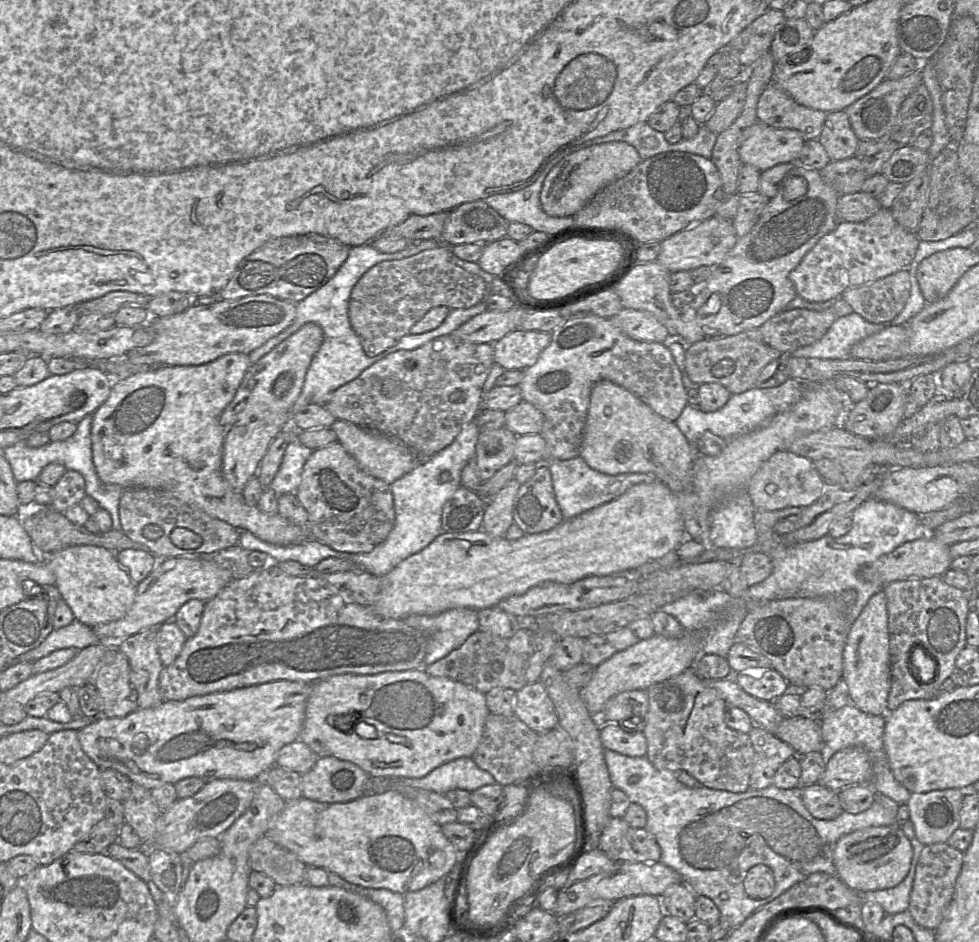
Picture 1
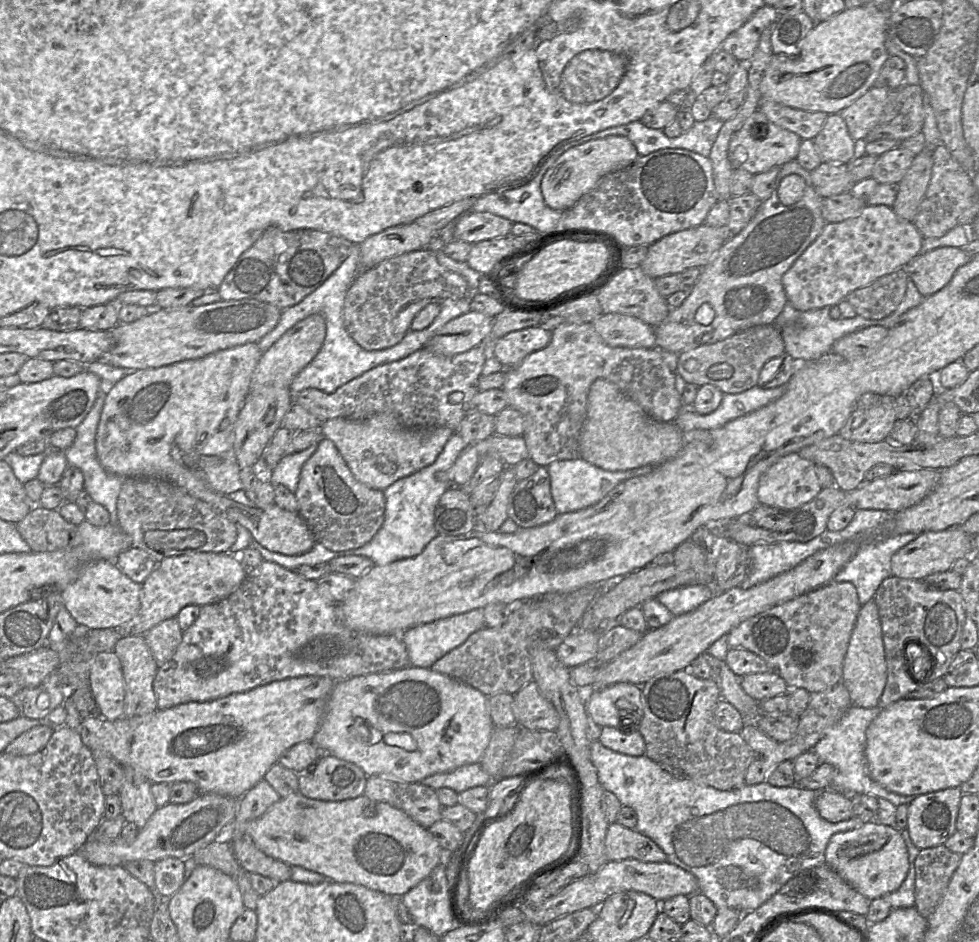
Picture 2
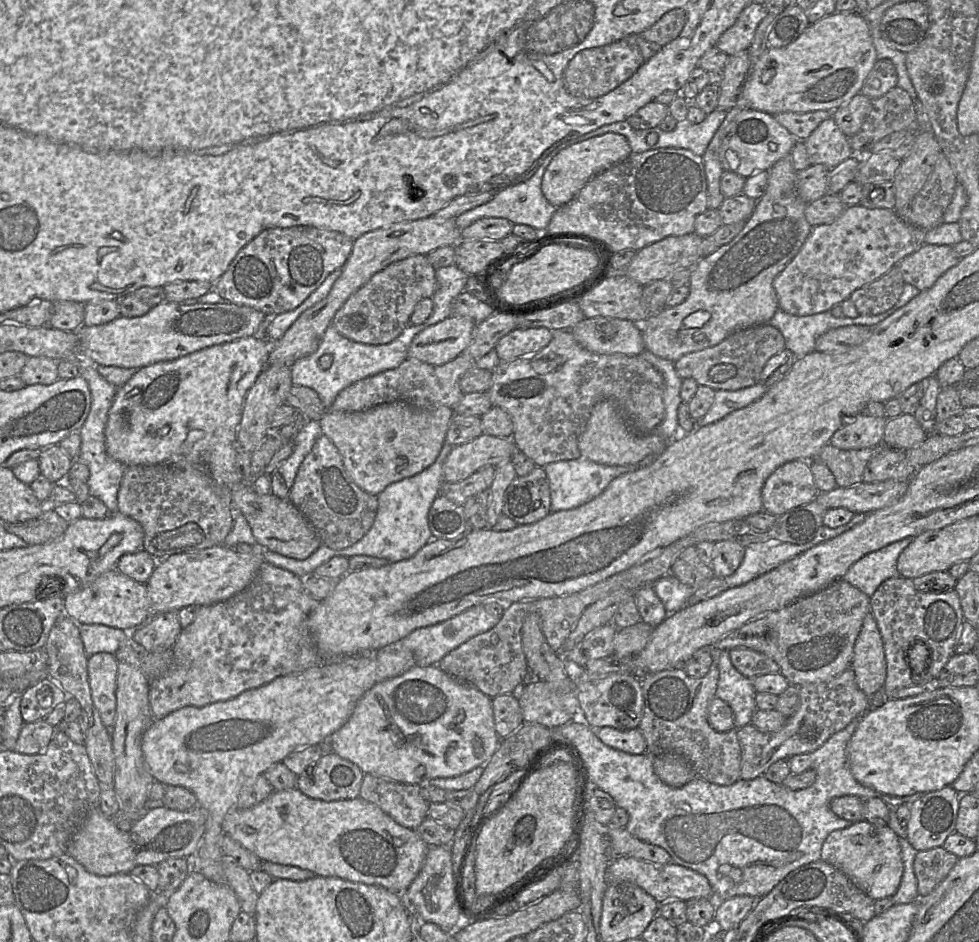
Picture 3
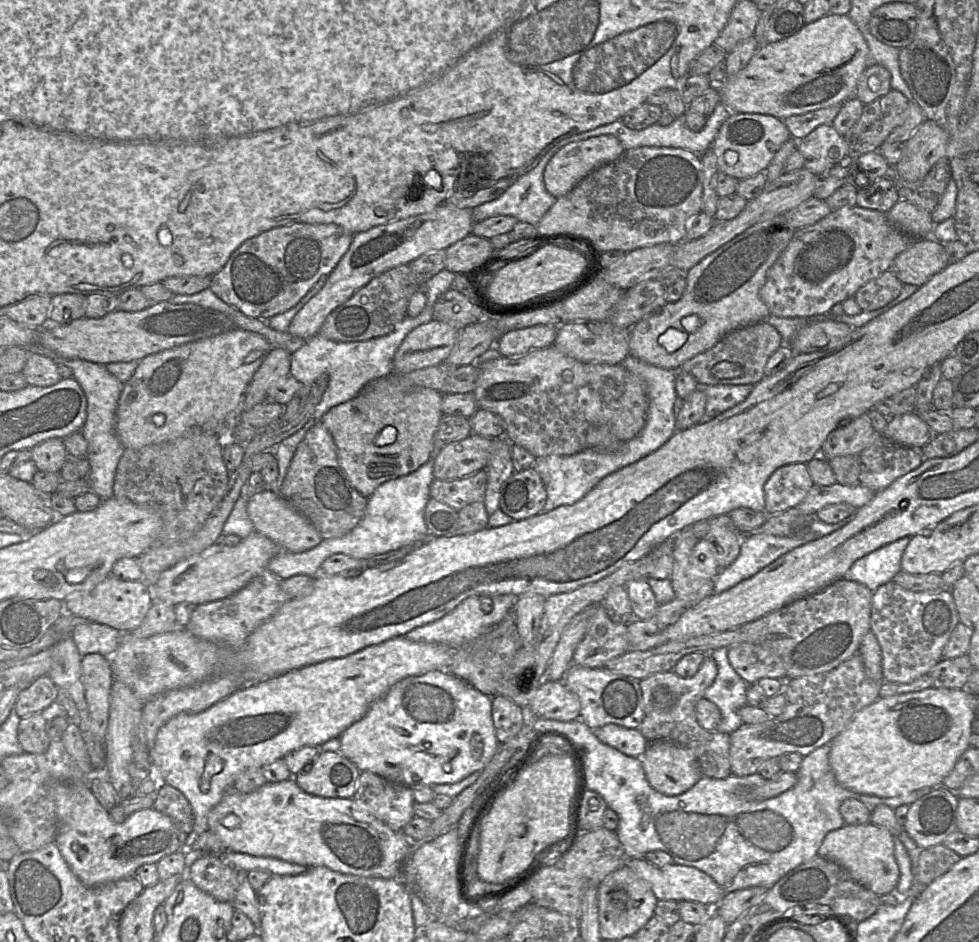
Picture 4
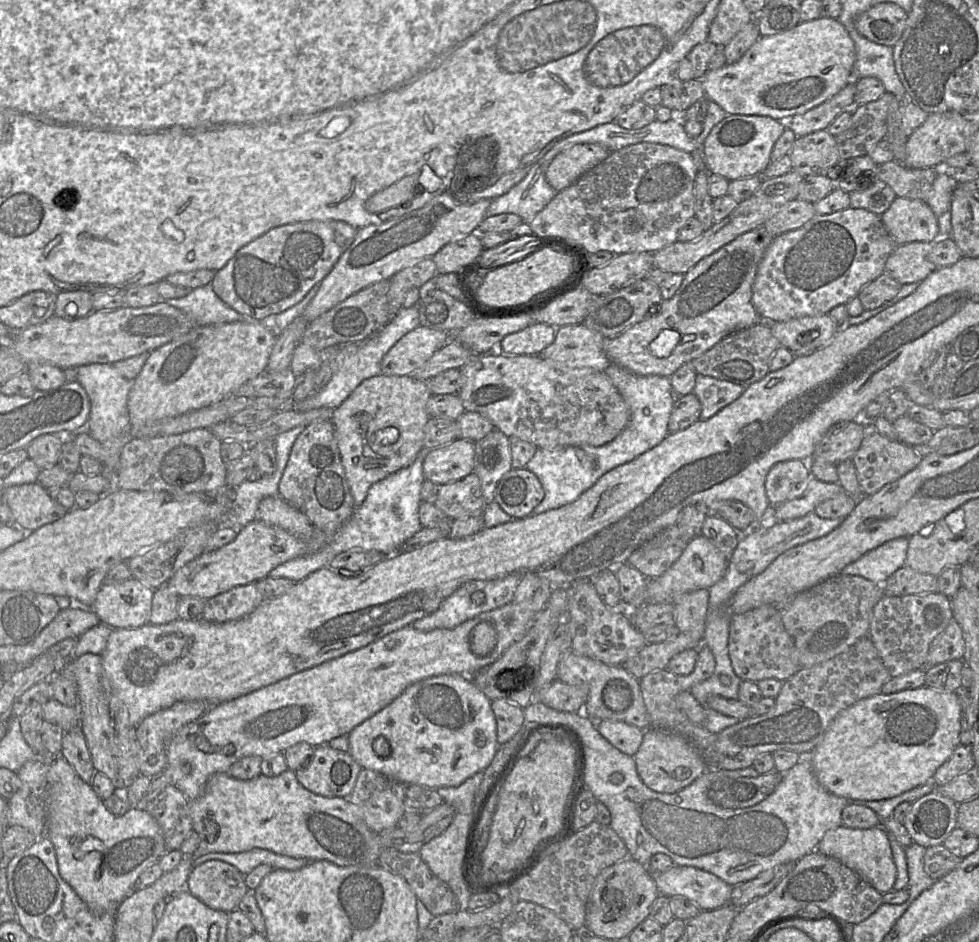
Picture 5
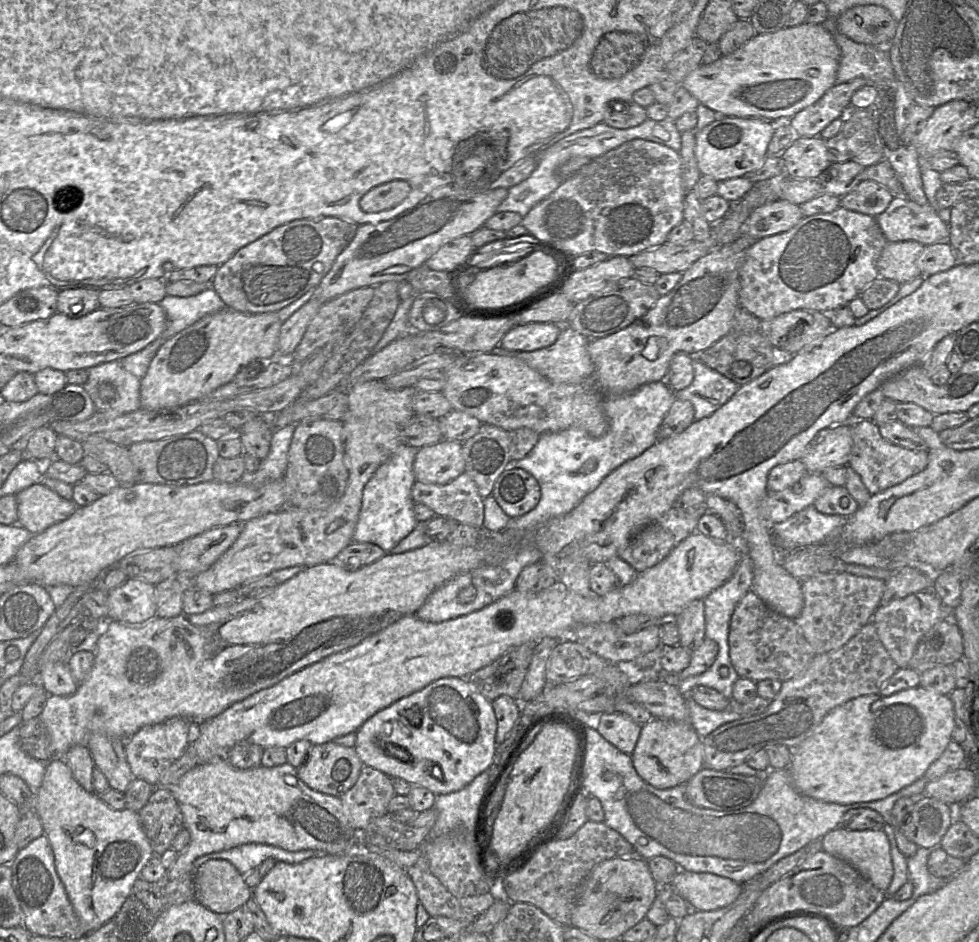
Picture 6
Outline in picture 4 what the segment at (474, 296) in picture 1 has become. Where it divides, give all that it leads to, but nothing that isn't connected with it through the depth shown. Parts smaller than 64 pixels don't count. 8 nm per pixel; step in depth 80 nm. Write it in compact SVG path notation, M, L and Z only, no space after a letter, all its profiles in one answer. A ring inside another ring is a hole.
M408 264L389 269L373 278L333 310L326 317L318 335L337 342L365 341L387 335L407 316L409 300L421 287Z

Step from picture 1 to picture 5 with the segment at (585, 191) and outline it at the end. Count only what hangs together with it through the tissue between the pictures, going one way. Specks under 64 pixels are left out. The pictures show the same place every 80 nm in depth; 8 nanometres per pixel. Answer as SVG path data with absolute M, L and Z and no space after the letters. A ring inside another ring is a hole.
M575 144L557 154L546 170L546 180L561 191L605 160L611 151L599 144Z

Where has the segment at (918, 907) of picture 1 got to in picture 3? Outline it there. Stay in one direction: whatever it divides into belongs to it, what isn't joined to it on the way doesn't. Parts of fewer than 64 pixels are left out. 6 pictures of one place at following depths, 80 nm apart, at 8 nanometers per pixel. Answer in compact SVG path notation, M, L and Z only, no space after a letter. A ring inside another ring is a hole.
M942 846L917 851L913 867L918 896L930 894L944 880L958 859L955 854Z

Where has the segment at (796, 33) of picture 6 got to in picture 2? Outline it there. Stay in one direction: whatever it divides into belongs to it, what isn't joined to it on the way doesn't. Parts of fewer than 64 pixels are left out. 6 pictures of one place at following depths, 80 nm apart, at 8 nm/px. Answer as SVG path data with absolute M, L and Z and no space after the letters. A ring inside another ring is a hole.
M863 4L845 8L825 21L817 21L801 41L798 56L773 53L760 84L761 99L805 111L821 111L828 115L839 113L873 86L881 67L890 56L885 48L889 13L888 9Z

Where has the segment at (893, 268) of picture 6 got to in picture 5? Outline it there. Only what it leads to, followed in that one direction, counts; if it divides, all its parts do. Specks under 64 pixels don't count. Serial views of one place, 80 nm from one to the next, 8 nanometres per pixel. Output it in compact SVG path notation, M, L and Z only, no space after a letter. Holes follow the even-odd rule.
M913 241L899 244L887 258L884 274L897 280L901 285L920 283L936 266L929 260L933 243L926 241Z

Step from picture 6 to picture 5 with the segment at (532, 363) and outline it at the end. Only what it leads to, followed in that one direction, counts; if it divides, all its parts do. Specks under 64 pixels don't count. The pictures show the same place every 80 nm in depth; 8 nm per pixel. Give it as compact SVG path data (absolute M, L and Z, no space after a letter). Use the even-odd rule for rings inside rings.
M583 323L556 327L554 341L538 355L568 368L603 371L611 360L604 351L606 338Z

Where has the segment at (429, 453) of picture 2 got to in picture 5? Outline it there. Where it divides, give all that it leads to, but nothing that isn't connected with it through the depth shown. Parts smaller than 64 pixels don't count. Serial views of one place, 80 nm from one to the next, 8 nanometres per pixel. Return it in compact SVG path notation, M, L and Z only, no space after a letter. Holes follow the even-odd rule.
M379 374L362 381L340 406L332 410L330 421L335 429L341 462L355 508L363 503L371 485L409 466L424 448L424 427L430 418L426 404L431 395L426 381L410 375Z

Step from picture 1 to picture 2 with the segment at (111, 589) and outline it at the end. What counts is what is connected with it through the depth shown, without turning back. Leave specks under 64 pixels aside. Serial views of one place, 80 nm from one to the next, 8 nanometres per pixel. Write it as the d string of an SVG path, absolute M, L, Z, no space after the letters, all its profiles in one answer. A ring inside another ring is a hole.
M97 560L88 563L77 579L62 591L63 606L80 625L89 629L116 628L130 621L140 608L141 584L132 581L115 564L115 561Z

